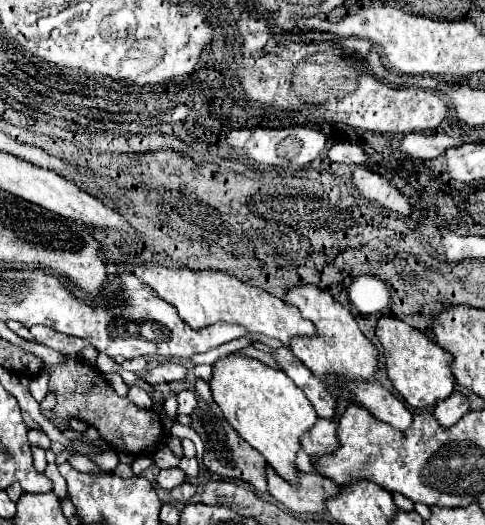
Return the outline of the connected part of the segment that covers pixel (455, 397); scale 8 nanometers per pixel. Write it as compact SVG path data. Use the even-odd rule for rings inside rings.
M453 391L451 397L439 401L439 405L435 405L435 417L439 421L439 425L451 427L455 425L465 413L469 411L469 401L465 395L461 395L459 391Z

